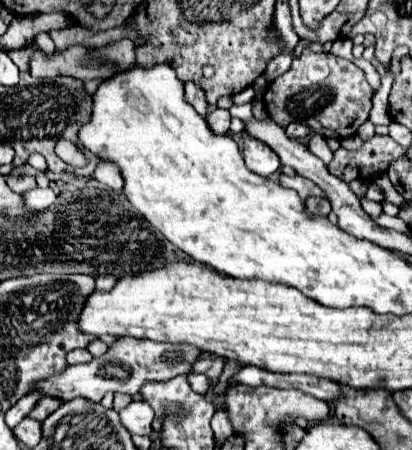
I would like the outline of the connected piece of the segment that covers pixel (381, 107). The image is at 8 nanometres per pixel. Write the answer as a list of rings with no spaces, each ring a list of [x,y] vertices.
[[[389,63],[385,67],[385,75],[381,77],[381,87],[373,95],[373,109],[369,115],[369,121],[373,125],[389,125],[391,123],[391,115],[387,113],[387,97],[389,97],[391,83],[393,83],[393,73],[391,73],[391,63]]]

